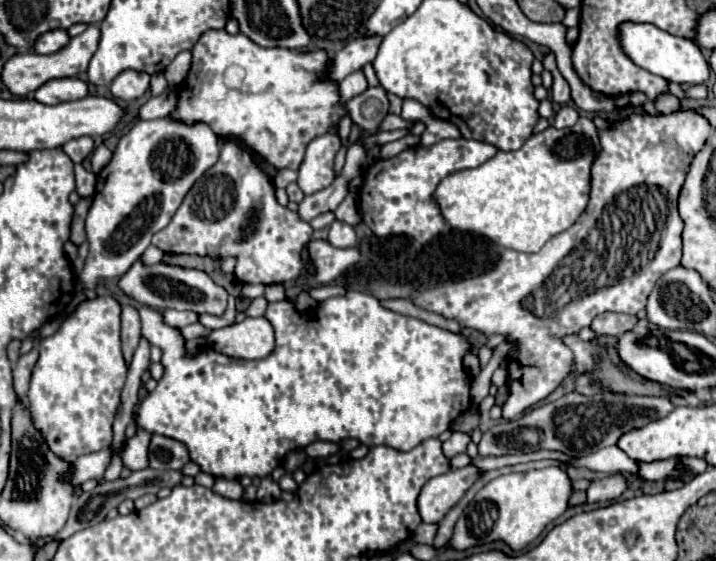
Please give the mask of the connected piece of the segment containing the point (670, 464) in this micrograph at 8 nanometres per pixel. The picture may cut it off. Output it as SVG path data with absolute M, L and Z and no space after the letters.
M654 460L654 462L636 462L638 464L638 474L646 480L664 480L666 476L676 476L676 474L682 474L682 472L676 472L674 466L676 466L676 460Z

